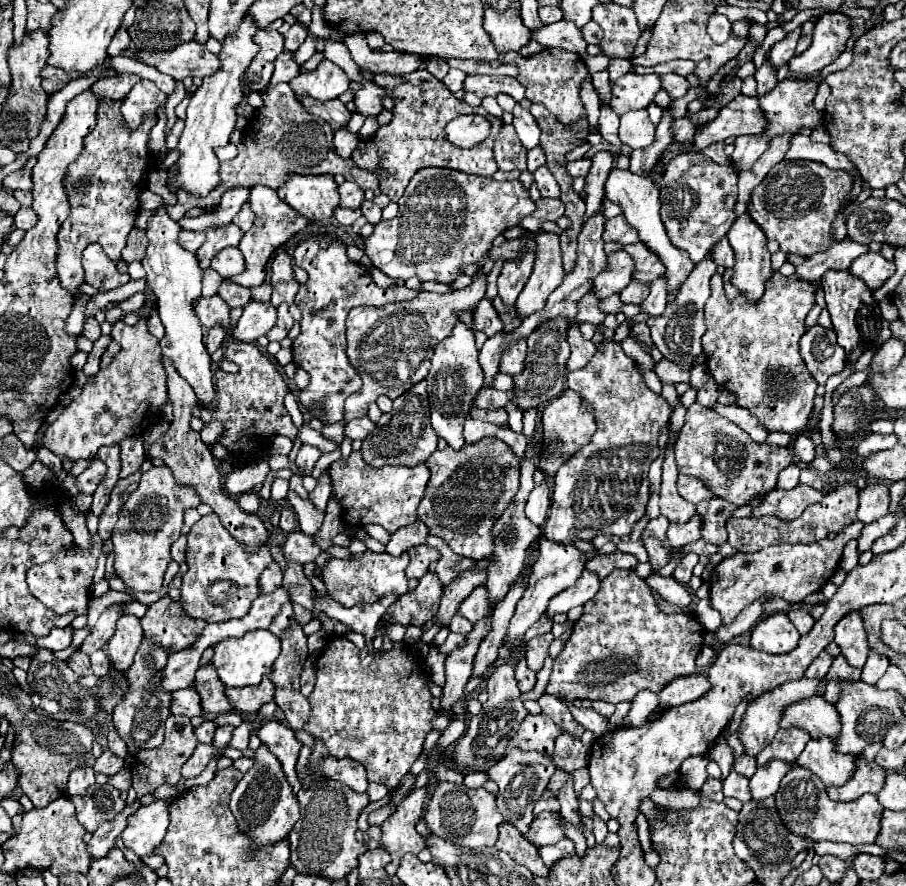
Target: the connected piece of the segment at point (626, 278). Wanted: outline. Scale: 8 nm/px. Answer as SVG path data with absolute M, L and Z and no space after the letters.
M623 250L611 252L607 254L605 272L601 272L597 280L593 280L591 292L597 292L599 300L605 300L611 294L619 294L631 282L631 274L633 274L633 260L629 258L629 254L625 254Z

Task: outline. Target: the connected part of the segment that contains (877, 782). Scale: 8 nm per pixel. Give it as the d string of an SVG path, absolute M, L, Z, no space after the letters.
M857 754L857 772L853 772L853 780L849 784L843 784L841 788L827 788L827 794L831 800L837 802L851 802L861 798L861 794L877 794L885 784L885 770L875 762L867 760L861 754Z

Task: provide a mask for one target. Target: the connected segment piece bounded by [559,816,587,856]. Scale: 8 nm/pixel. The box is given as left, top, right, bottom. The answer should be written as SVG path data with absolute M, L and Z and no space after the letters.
M559 816L559 822L561 822L563 830L565 830L565 836L574 843L577 854L579 854L579 856L583 856L583 854L585 854L585 850L587 850L587 844L585 844L585 836L581 834L581 830L579 830L579 828L575 828L573 824L565 822L561 816Z

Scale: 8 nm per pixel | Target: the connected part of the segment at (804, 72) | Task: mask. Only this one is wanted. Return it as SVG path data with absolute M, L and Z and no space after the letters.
M825 14L819 18L811 46L789 60L789 72L795 78L807 78L821 72L825 66L835 62L845 50L847 40L851 38L853 18L843 14Z

